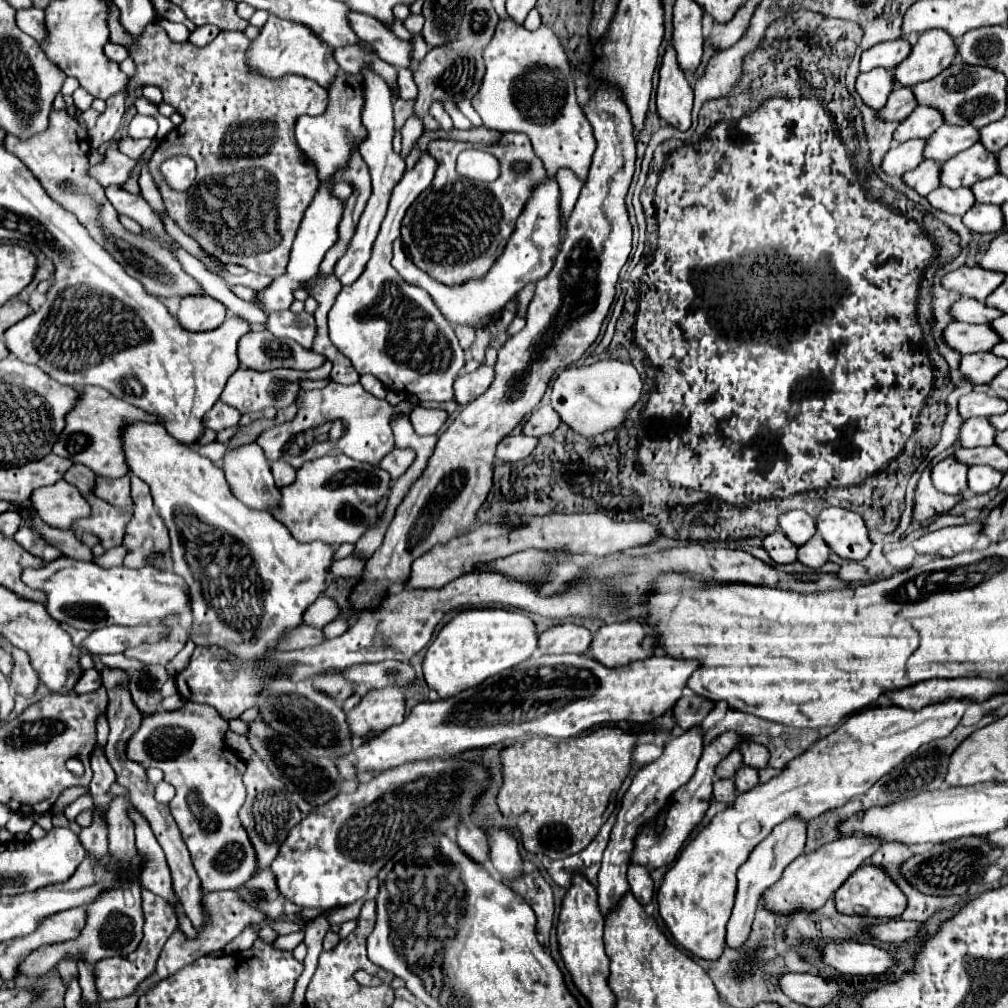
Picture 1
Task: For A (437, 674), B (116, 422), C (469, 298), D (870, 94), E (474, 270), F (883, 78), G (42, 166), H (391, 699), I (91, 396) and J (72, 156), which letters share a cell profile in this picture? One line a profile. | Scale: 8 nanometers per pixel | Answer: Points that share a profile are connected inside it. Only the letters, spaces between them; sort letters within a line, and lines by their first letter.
A
B I
C
D F
E
G J
H

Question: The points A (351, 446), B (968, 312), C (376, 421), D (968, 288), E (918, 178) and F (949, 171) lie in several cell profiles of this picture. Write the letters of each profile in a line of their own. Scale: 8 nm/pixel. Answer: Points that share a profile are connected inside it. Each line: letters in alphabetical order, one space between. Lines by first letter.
A C
B
D
E
F

